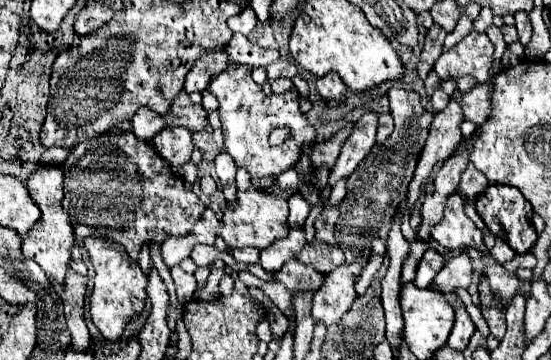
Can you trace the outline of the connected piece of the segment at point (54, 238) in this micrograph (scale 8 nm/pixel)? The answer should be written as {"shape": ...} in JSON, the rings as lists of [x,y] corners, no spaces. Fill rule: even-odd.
{"shape":[[[45,165],[29,175],[29,179],[25,181],[25,187],[29,189],[29,195],[33,197],[33,201],[39,205],[41,219],[37,221],[37,225],[33,225],[29,229],[29,235],[23,235],[23,255],[27,259],[33,259],[37,265],[41,265],[41,269],[49,277],[53,277],[57,283],[63,283],[65,271],[69,267],[67,263],[71,259],[71,247],[75,241],[71,219],[61,205],[61,201],[63,201],[63,171],[57,165]]]}

